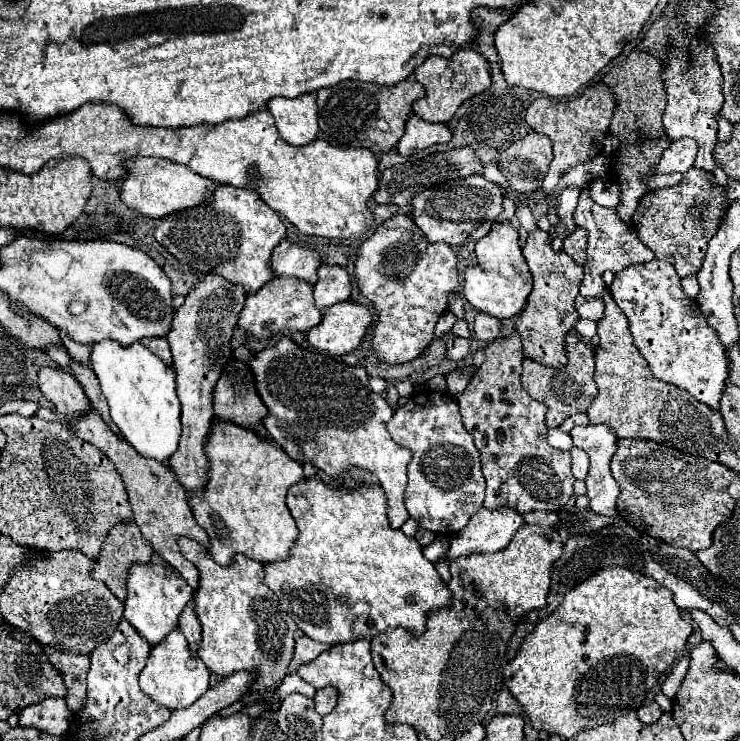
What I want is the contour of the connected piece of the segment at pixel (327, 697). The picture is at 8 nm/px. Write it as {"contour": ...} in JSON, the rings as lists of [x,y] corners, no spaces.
{"contour":[[[326,686],[322,690],[316,690],[314,702],[316,702],[316,712],[324,716],[334,710],[334,706],[338,702],[338,690],[334,686]]]}

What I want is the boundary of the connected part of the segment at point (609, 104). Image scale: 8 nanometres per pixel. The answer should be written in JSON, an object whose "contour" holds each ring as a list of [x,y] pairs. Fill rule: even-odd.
{"contour":[[[602,84],[586,88],[584,94],[574,100],[538,98],[530,104],[530,108],[526,112],[526,122],[536,132],[548,136],[554,146],[554,160],[552,160],[552,166],[544,178],[544,184],[542,184],[542,190],[546,194],[550,194],[552,188],[556,188],[558,180],[562,178],[562,172],[568,172],[576,164],[586,162],[602,152],[602,142],[604,142],[608,126],[610,126],[612,110],[614,110],[612,92]]]}

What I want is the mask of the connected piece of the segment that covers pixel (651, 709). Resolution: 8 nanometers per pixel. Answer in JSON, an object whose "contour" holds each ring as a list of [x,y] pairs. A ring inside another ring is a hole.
{"contour":[[[656,702],[638,708],[638,718],[640,718],[644,724],[654,724],[654,722],[660,720],[660,716],[662,716],[662,710],[660,710],[660,706],[658,706]]]}

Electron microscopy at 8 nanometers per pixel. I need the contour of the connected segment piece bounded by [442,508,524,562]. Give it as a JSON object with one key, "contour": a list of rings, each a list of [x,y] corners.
{"contour":[[[482,508],[460,532],[452,536],[450,548],[442,558],[452,562],[460,556],[504,550],[520,526],[524,526],[524,520],[514,510],[490,512]]]}

